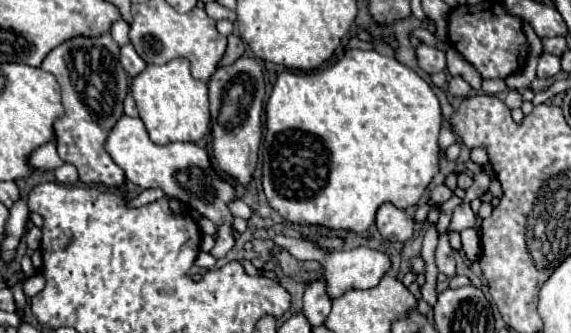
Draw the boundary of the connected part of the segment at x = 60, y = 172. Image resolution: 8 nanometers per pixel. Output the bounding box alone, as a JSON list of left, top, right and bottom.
[54,164,78,184]

